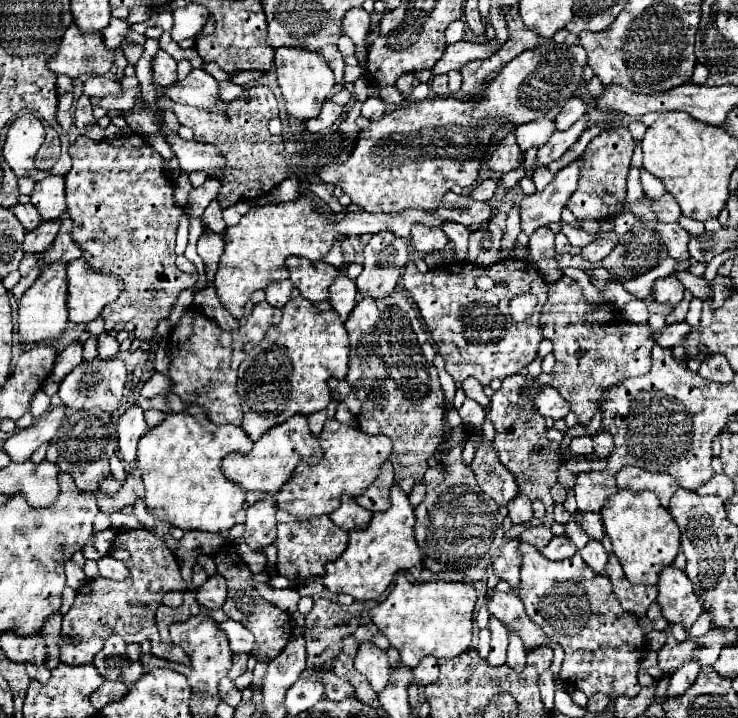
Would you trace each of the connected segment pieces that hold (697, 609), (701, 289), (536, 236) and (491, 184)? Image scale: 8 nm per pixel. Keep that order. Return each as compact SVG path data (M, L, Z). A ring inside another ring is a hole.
M667 565L659 575L657 589L657 603L661 605L665 619L689 631L703 613L703 603L695 593L693 581L685 575L685 571Z
M677 271L675 277L685 285L685 289L689 289L695 297L699 299L709 299L711 297L711 287L705 283L703 277L695 277L689 271Z
M539 227L537 231L533 231L533 235L529 237L529 251L531 251L533 263L541 263L545 259L555 257L553 239L555 239L555 235L549 227Z
M485 179L483 183L479 183L479 185L469 193L469 199L473 199L473 201L487 201L487 199L493 197L495 191L497 191L497 181Z

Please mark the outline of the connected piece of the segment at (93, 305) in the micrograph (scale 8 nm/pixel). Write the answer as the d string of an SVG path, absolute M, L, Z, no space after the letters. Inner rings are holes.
M85 257L71 261L67 267L69 281L69 321L89 323L101 315L101 309L115 301L123 291L123 283L117 275L95 271Z

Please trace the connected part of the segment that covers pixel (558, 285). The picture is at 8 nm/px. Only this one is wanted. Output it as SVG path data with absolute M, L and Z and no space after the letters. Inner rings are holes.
M561 277L549 285L549 299L541 309L543 337L553 341L553 355L557 359L553 373L553 387L569 401L579 425L587 425L609 387L621 379L637 377L649 371L651 363L651 329L647 325L627 323L613 305L591 307L571 277Z

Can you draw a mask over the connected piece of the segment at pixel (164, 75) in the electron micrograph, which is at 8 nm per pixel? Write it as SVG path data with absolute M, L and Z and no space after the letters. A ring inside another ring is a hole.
M159 51L155 57L153 57L153 83L161 85L161 87L169 87L175 83L175 77L177 77L177 61L165 53L165 51Z

